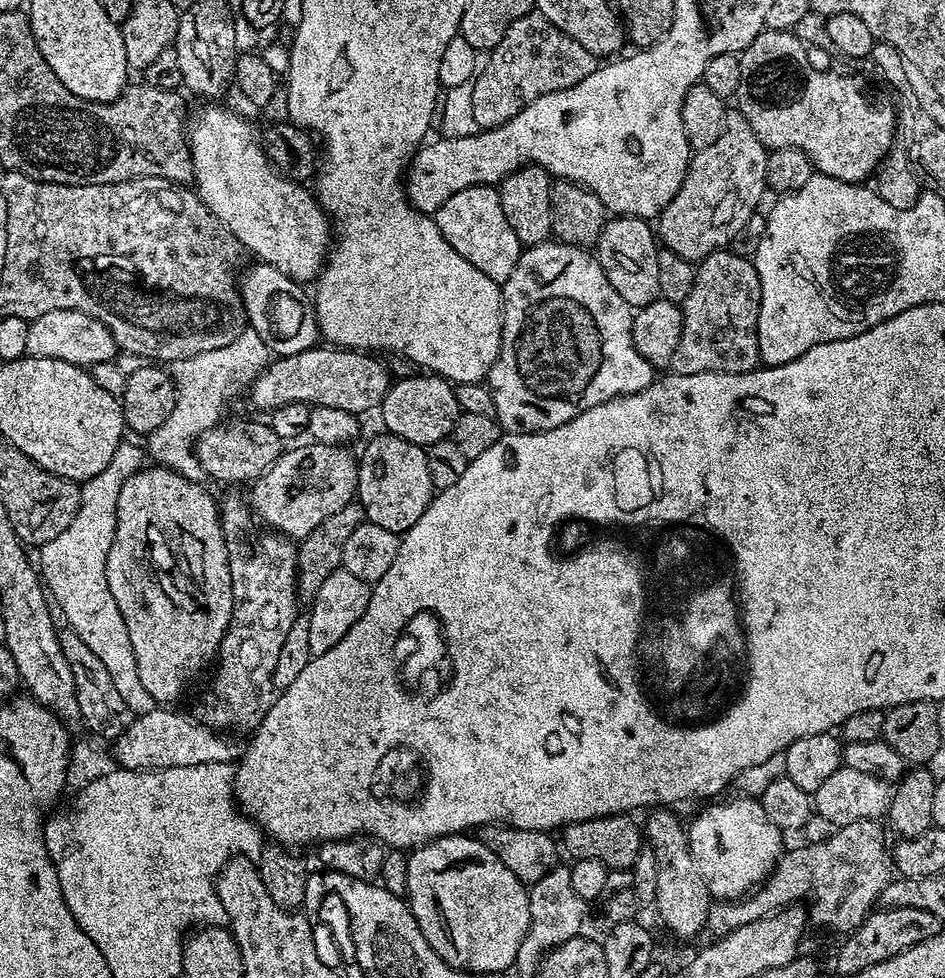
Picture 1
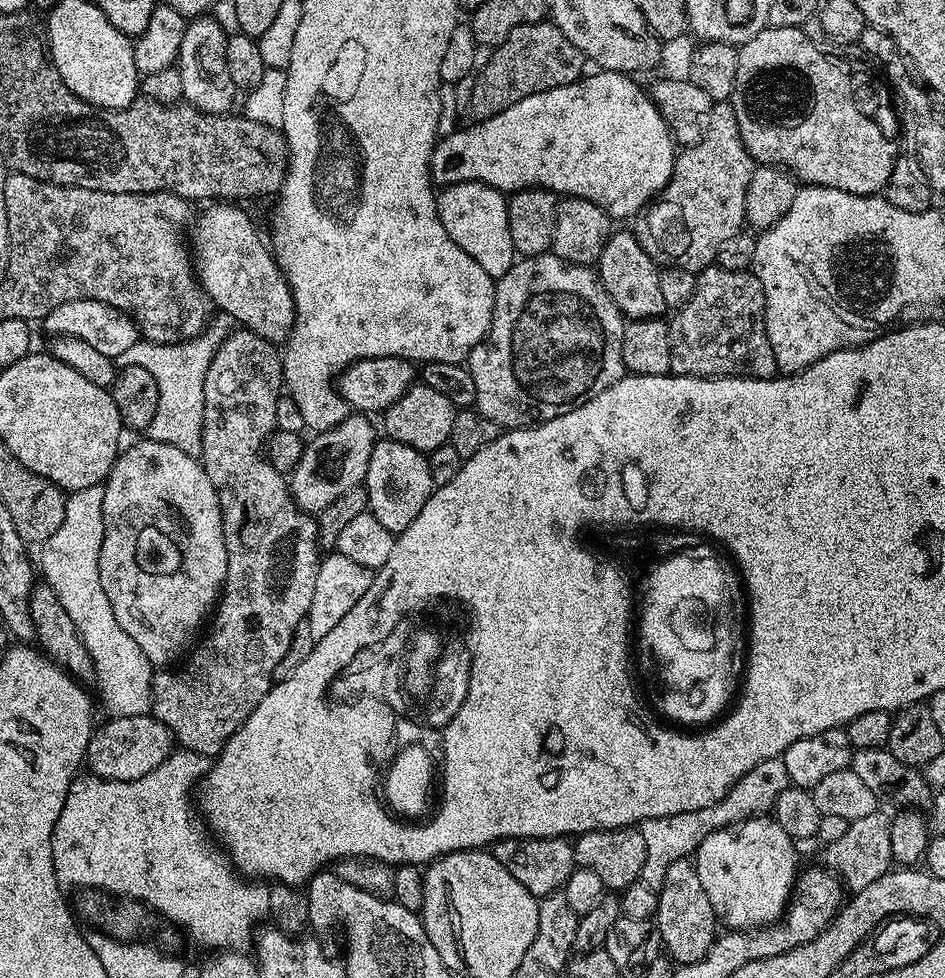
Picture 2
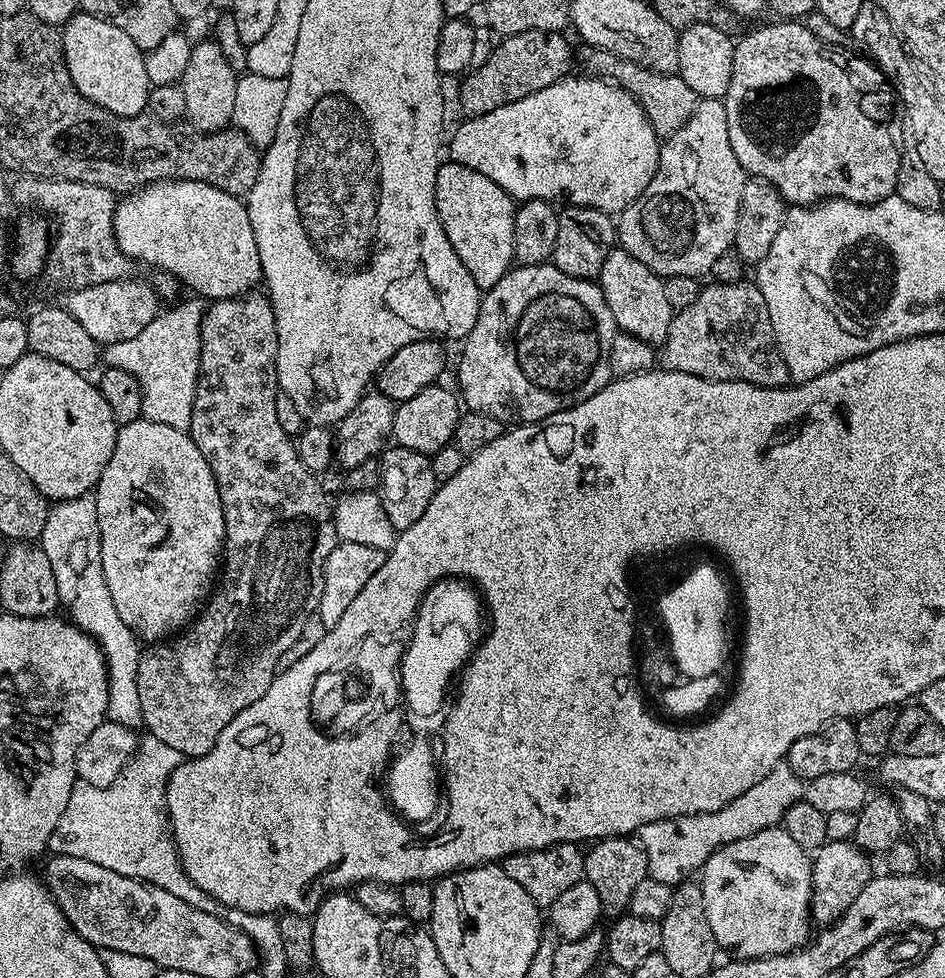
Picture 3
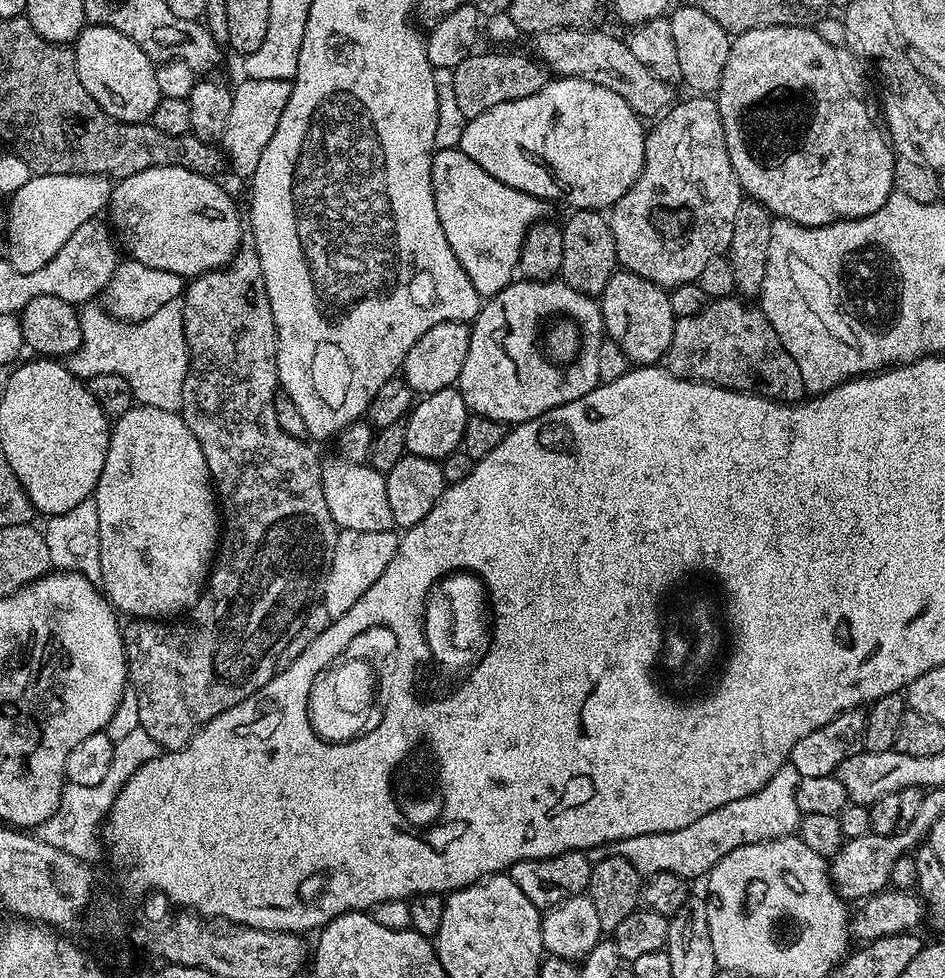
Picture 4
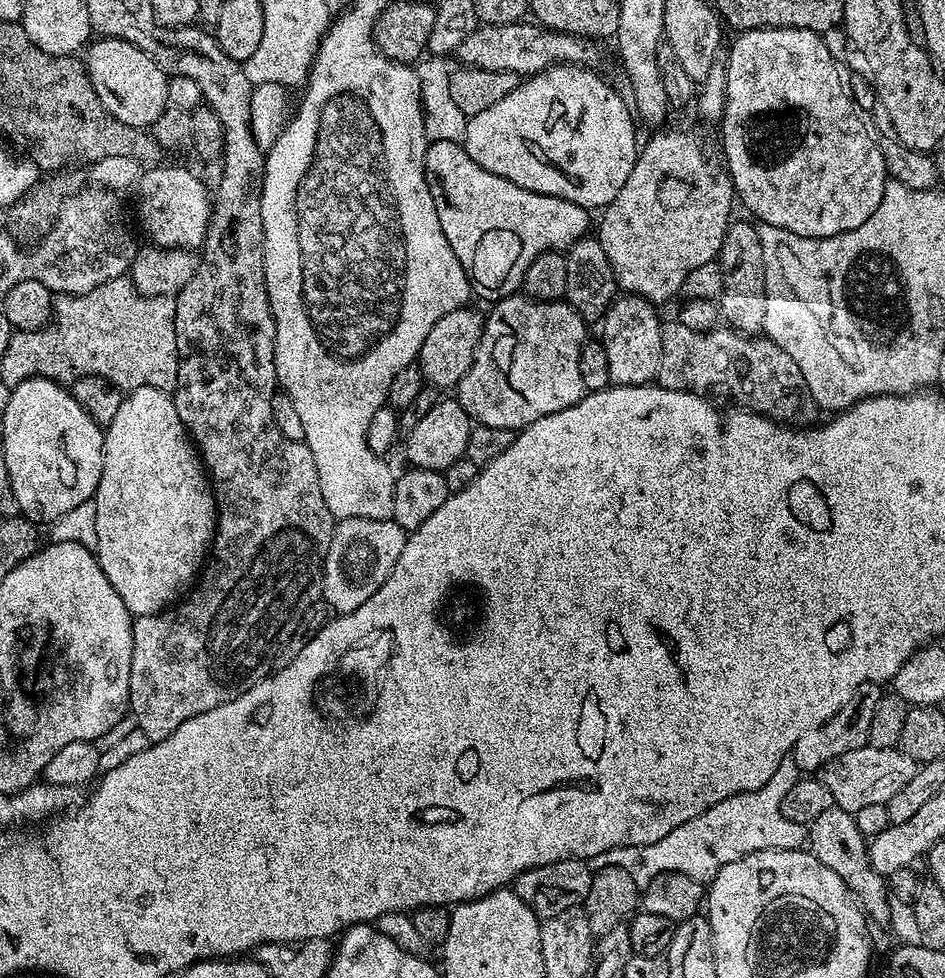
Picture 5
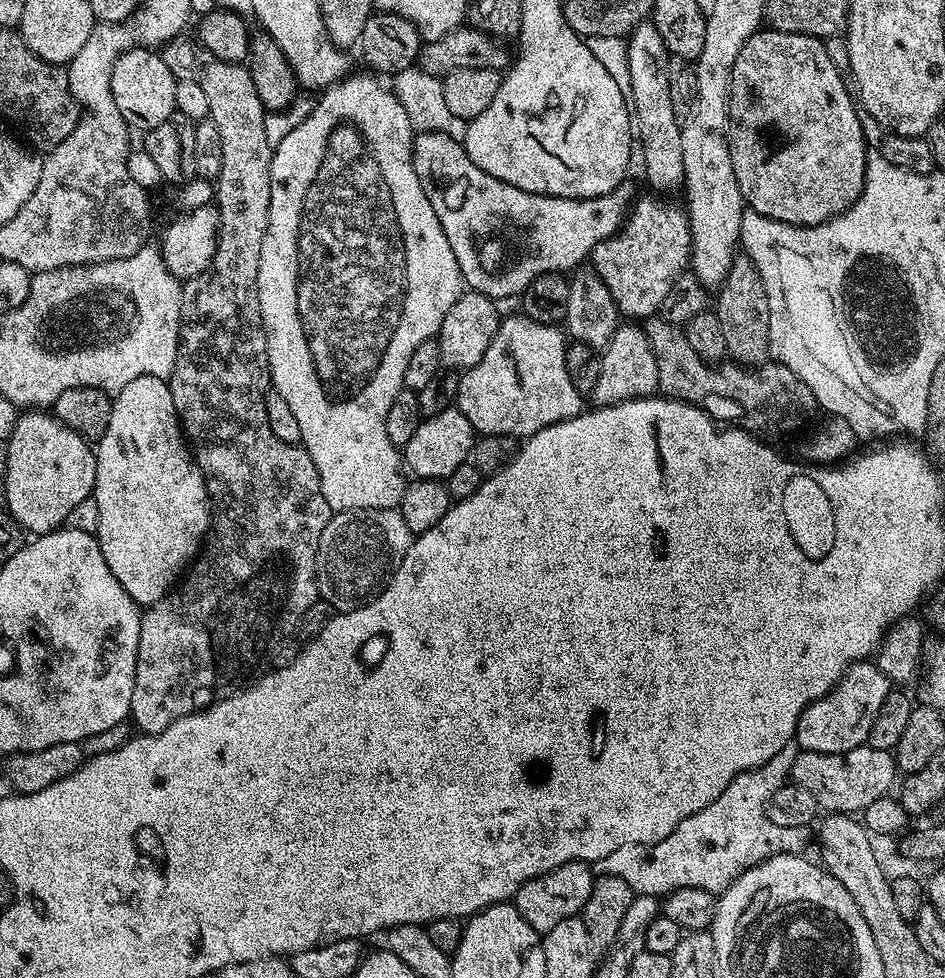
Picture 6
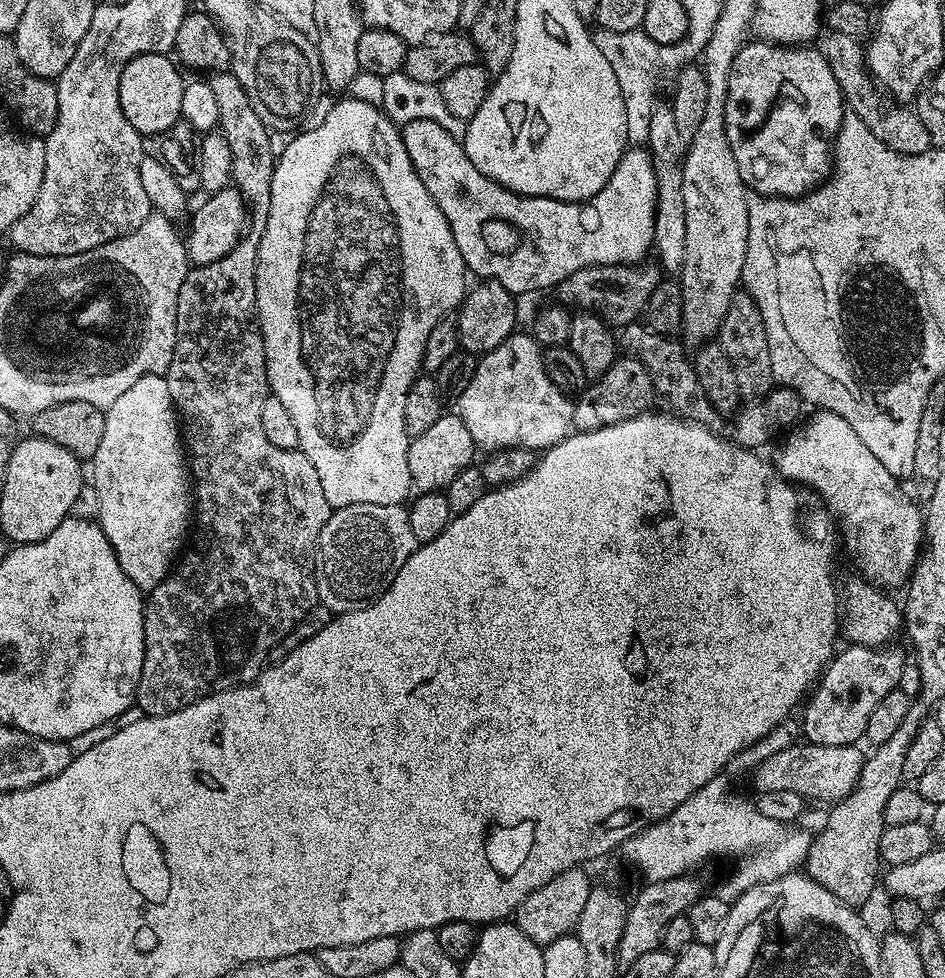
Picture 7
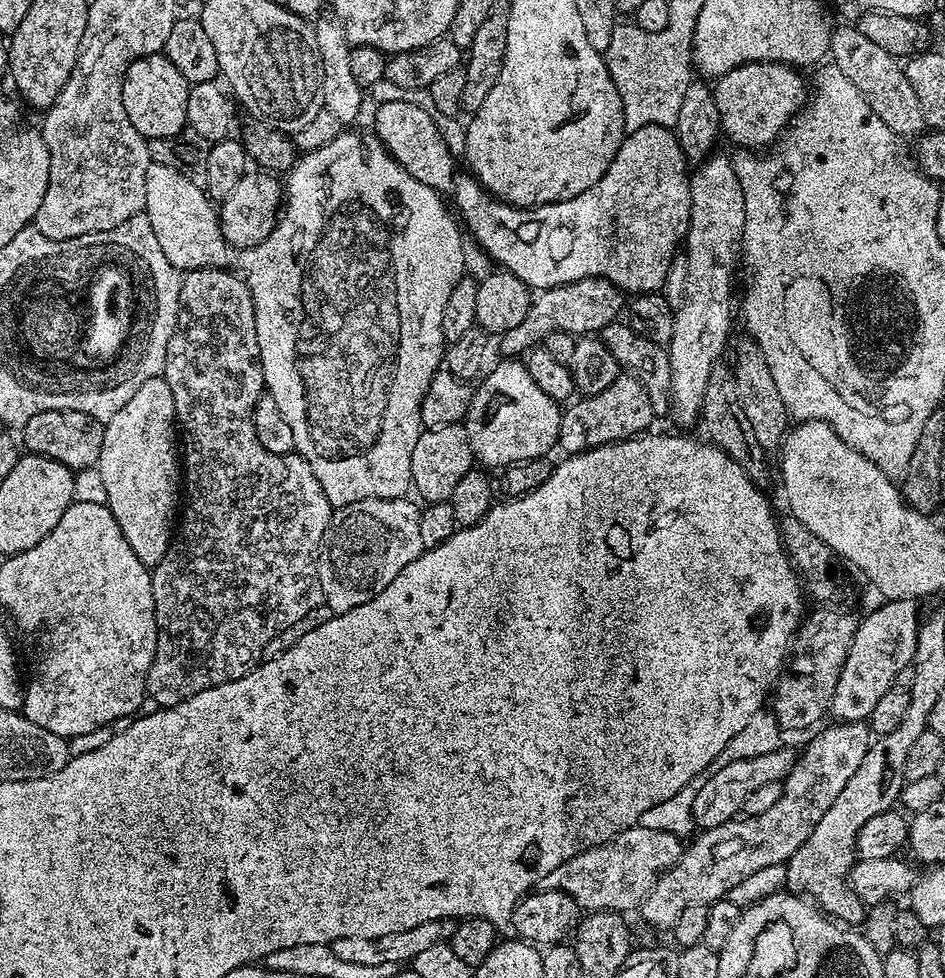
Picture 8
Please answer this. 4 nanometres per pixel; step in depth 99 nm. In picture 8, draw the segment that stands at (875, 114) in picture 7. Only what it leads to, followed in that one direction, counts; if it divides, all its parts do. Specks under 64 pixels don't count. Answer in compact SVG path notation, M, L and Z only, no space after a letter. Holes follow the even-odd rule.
M855 26L832 29L832 47L830 49L831 63L842 70L854 86L858 86L861 94L868 99L868 105L890 126L890 130L895 132L897 137L904 136L919 137L925 131L924 115L922 106L918 102L918 94L914 94L914 86L910 86L910 78L906 78L904 73L904 64L897 57L891 56L882 46L877 46L875 42L870 42L859 32Z

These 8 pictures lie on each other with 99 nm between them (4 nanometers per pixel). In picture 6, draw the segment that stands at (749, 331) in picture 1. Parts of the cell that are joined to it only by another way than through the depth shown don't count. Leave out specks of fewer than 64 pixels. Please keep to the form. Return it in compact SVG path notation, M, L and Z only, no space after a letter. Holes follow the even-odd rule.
M657 314L643 317L642 327L650 342L650 350L654 350L654 362L658 362L660 392L665 397L681 400L684 404L692 404L702 409L721 425L739 425L744 431L761 438L772 438L768 436L784 436L787 432L798 431L815 412L818 412L818 405L810 386L806 386L806 382L802 382L802 378L794 374L794 370L786 370L786 366L775 362L765 362L759 366L720 362L713 366L698 358L698 354L694 354L690 342L686 342L683 327L666 322L663 316Z

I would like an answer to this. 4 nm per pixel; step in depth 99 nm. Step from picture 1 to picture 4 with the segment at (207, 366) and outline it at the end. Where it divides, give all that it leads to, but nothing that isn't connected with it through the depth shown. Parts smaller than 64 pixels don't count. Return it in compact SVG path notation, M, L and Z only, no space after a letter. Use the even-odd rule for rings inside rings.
M171 300L145 320L125 322L99 308L99 303L92 302L79 309L80 325L82 326L82 342L75 354L67 357L68 369L75 376L91 378L98 374L118 374L118 378L126 378L132 387L132 399L137 405L145 404L162 410L179 412L182 406L182 386L188 373L188 347L184 333L184 305L180 300Z

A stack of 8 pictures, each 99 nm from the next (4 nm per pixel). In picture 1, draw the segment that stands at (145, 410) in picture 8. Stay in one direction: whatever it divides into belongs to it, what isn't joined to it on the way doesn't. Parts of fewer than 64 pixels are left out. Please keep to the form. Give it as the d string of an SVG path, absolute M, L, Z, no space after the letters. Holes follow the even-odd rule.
M159 466L141 467L139 472L129 478L118 494L118 510L116 511L116 529L114 542L106 558L106 582L110 586L110 594L114 594L114 602L118 602L118 610L122 614L122 622L126 622L126 630L130 634L130 646L134 646L134 662L138 662L138 678L142 678L142 686L150 693L150 698L156 700L157 705L168 706L184 692L184 687L203 670L217 659L220 643L228 629L232 617L232 583L230 582L230 545L224 539L224 532L220 529L220 513L217 501L212 501L210 493L204 489L203 483L195 484L182 474L169 468Z

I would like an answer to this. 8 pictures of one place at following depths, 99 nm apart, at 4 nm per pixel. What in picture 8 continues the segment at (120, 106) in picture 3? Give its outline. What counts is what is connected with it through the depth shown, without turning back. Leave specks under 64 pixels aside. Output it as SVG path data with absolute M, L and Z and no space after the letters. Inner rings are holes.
M163 54L143 56L133 62L126 70L122 82L122 106L126 106L126 114L138 134L149 141L154 138L170 138L178 134L188 123L186 118L186 98L189 82L178 74L174 62L170 62Z

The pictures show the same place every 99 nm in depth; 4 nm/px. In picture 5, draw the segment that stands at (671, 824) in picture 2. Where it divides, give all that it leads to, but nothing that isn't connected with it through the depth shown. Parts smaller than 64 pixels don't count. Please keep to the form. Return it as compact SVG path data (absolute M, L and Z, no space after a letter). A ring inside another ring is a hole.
M791 754L774 770L770 782L753 792L739 792L729 800L718 802L718 806L710 806L698 818L690 818L690 822L682 822L678 830L670 830L666 838L658 838L658 842L650 842L650 846L626 846L603 852L598 858L601 865L618 866L634 878L636 887L644 887L658 874L677 872L690 874L690 878L701 882L711 882L730 862L738 862L738 858L746 858L746 854L754 854L762 850L803 849L808 839L808 829L798 822L790 822L782 814L782 798L790 791L797 780L801 779L800 767L794 762Z

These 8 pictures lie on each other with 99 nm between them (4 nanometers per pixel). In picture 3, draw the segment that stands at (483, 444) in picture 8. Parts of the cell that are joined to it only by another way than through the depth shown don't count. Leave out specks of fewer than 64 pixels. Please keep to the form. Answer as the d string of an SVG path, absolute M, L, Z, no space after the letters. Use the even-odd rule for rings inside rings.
M551 262L513 266L493 288L487 289L483 293L480 310L478 322L474 322L474 330L470 330L470 334L463 337L464 349L460 352L460 388L458 387L458 392L462 397L463 407L467 411L490 414L501 422L539 424L541 420L550 418L550 414L558 414L562 410L572 408L578 402L586 402L586 398L598 394L598 390L605 388L613 379L610 370L610 342L614 342L618 329L614 322L614 314L610 314L610 306L606 306L606 298L602 294L599 283L582 278L570 278L570 274L562 274L562 270L558 270L556 265Z

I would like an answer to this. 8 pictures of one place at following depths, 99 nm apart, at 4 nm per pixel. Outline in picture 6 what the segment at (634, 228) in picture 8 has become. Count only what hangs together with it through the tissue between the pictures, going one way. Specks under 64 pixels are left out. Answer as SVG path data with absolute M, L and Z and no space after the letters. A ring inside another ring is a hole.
M420 130L413 135L412 165L426 198L430 198L430 206L434 206L434 214L438 214L438 222L442 222L446 242L450 242L450 250L458 258L458 270L464 276L465 285L471 291L493 298L519 297L534 278L547 272L568 274L579 269L591 257L598 242L619 232L634 200L628 182L618 185L610 194L589 200L567 200L518 190L518 186L510 186L474 166L463 143L439 130Z

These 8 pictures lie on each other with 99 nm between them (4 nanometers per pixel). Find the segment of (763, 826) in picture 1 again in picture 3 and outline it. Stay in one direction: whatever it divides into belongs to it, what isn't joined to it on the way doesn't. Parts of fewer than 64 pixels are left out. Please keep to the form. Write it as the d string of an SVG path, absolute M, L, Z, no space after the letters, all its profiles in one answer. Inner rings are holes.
M782 826L758 830L758 834L750 834L750 838L738 838L738 842L723 844L710 858L704 863L702 871L698 876L698 883L702 890L702 902L706 906L706 918L710 922L710 930L714 930L717 949L733 952L733 957L741 960L758 960L762 956L777 956L792 952L796 948L803 948L810 939L813 931L812 922L812 856L790 838L790 834Z

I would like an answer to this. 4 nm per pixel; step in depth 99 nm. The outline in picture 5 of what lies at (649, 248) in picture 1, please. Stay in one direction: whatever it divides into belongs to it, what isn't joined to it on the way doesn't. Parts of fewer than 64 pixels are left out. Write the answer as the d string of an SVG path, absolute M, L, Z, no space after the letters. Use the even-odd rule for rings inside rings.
M631 294L617 295L602 317L606 362L610 366L610 381L615 387L651 384L656 380L662 362L662 319L646 298Z

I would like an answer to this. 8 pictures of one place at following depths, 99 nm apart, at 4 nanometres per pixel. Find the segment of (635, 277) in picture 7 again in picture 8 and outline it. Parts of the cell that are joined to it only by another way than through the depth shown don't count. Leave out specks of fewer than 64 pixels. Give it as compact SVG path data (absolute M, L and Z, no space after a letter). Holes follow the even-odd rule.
M582 278L578 282L545 288L533 295L526 318L522 318L514 330L506 330L499 337L500 348L505 357L520 358L529 350L543 345L546 334L565 332L574 337L599 334L607 324L617 323L619 316L616 315L622 312L625 304L625 293L606 278Z

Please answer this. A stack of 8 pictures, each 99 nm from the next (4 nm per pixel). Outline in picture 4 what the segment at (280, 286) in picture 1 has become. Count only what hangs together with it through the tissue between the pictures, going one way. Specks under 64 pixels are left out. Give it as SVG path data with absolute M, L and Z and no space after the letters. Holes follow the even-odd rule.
M174 166L151 167L121 177L113 185L108 215L129 251L129 257L151 269L168 270L185 278L195 278L228 264L241 249L242 228L235 202L218 183L213 177Z

